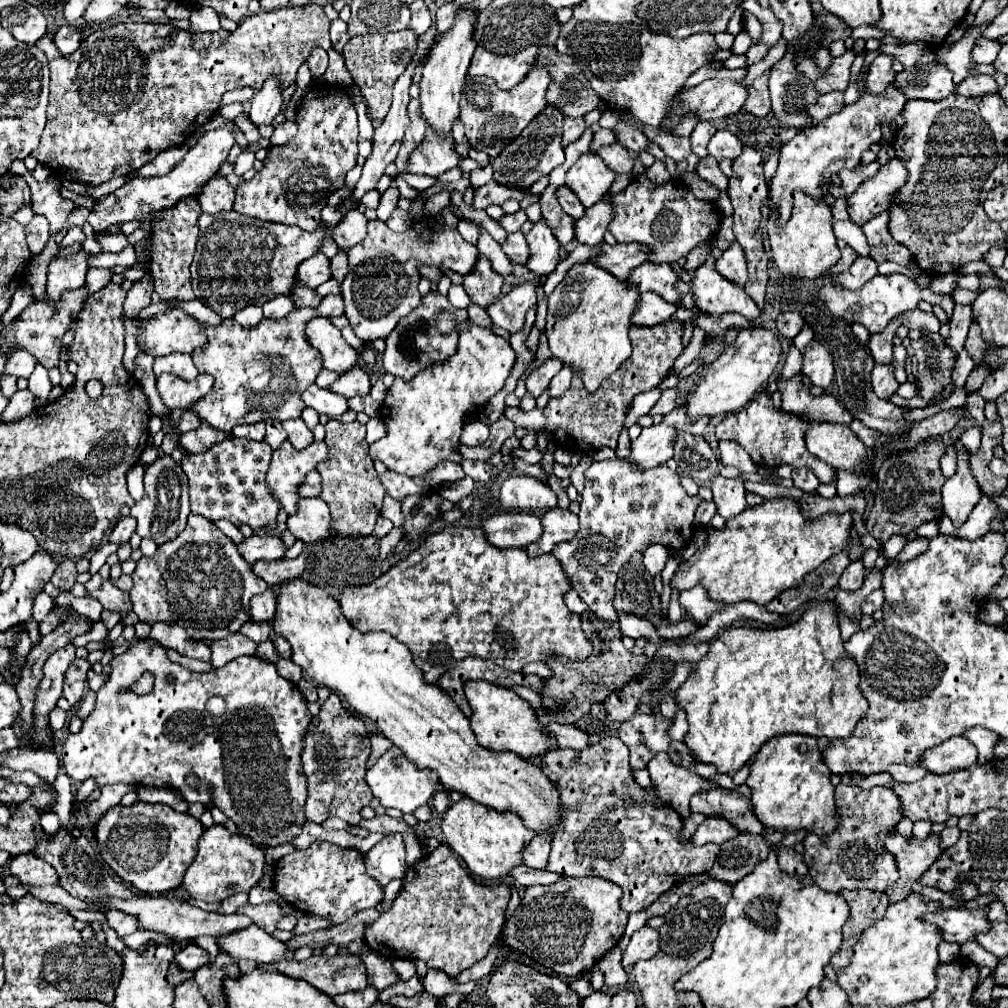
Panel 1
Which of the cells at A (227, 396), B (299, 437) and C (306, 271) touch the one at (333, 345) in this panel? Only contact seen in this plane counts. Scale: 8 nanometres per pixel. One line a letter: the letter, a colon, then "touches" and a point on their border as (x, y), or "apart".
A: touches (307, 339)
B: apart
C: apart

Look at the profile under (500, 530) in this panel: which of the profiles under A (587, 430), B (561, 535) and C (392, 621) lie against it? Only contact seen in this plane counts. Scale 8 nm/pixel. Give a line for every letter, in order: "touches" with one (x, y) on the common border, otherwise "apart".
A: apart
B: touches (541, 533)
C: touches (495, 546)

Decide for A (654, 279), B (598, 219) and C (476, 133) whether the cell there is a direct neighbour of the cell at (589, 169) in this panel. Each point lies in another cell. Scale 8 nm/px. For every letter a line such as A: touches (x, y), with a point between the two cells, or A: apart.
A: apart
B: touches (597, 201)
C: apart

